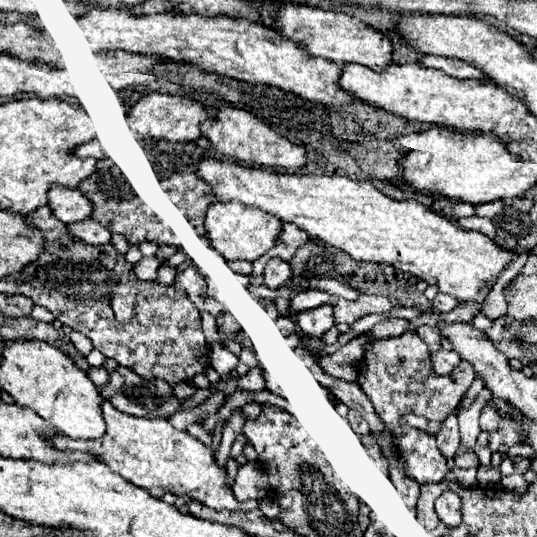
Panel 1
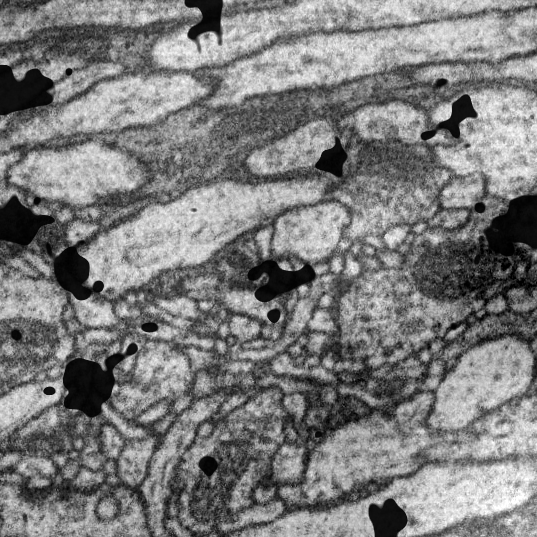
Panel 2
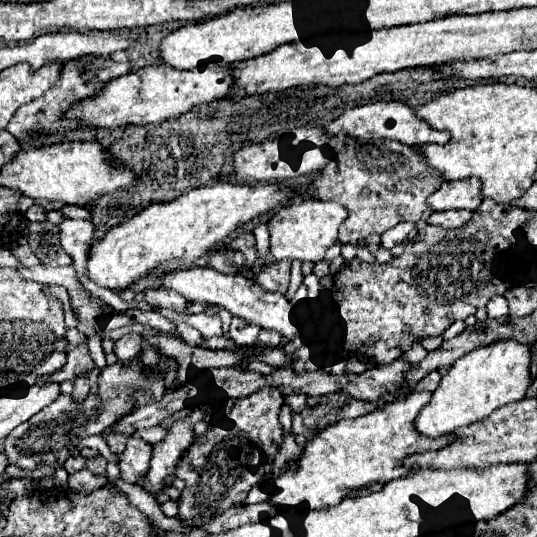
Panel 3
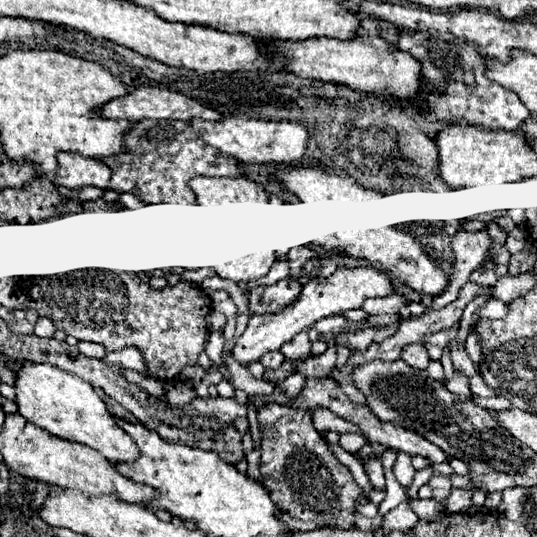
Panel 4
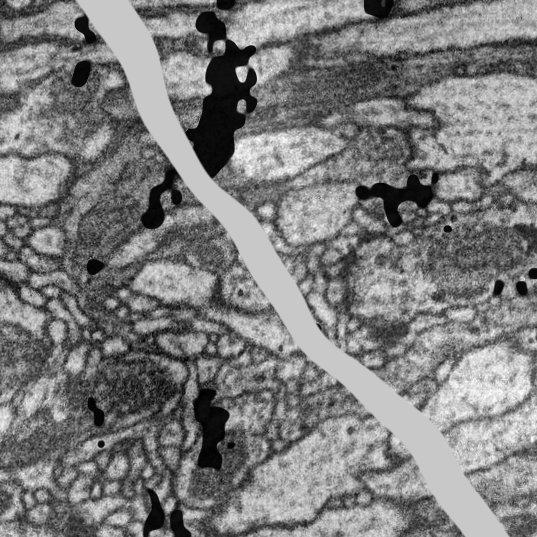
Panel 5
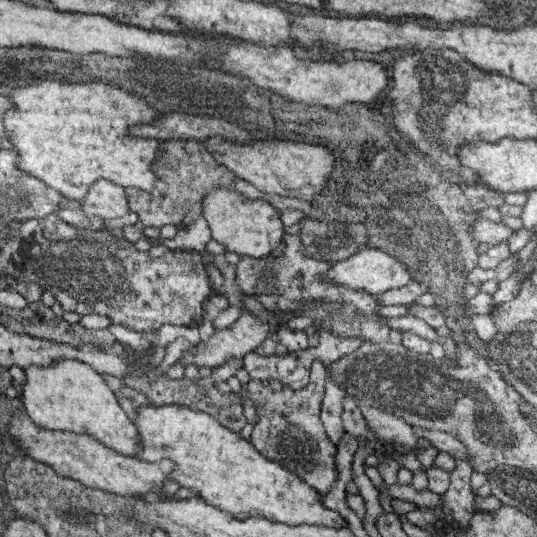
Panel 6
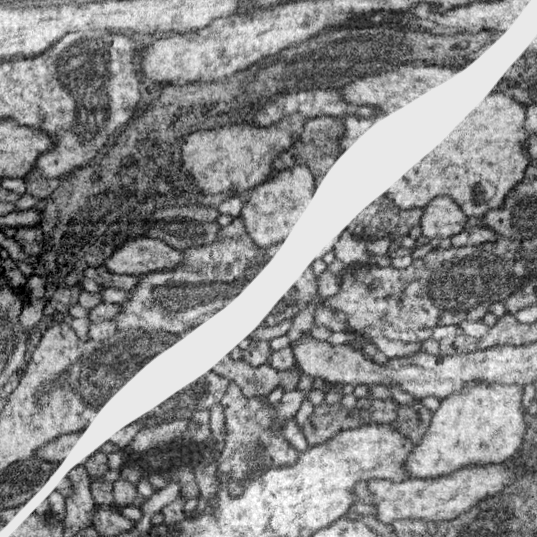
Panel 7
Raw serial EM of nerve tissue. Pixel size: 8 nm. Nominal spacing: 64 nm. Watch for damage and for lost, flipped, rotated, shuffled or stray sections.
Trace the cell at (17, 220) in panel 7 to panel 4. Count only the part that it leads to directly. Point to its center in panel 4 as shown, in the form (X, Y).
(470, 249)

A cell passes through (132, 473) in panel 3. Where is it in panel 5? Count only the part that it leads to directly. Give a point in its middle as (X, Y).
(117, 469)

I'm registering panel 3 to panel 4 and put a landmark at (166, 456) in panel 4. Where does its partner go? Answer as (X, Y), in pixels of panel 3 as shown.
(375, 427)

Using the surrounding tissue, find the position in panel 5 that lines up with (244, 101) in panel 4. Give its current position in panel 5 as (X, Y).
(303, 105)

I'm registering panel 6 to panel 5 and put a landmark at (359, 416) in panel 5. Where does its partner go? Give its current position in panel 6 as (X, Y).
(164, 407)

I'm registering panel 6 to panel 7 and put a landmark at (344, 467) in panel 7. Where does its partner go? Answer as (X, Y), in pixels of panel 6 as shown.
(206, 452)

